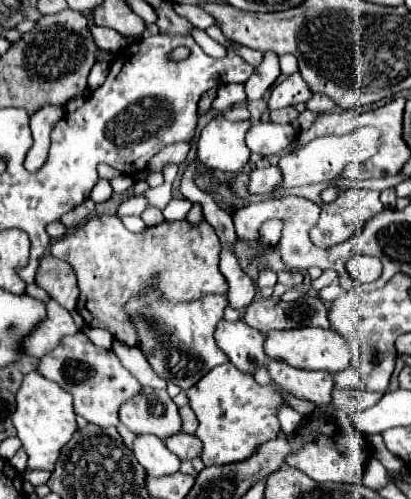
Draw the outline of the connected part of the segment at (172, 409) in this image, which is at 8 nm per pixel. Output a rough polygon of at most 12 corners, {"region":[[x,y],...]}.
{"region":[[143,388],[121,408],[135,434],[179,434],[179,408],[167,390]]}

